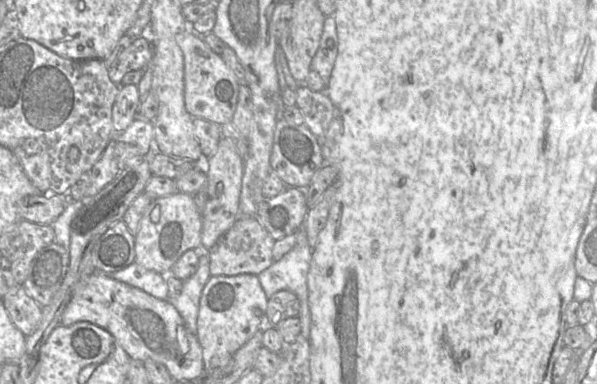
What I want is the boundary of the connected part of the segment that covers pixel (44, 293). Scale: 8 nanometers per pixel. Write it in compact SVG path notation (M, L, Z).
M52 242L33 258L23 287L40 307L50 303L60 288L70 262L69 250Z

